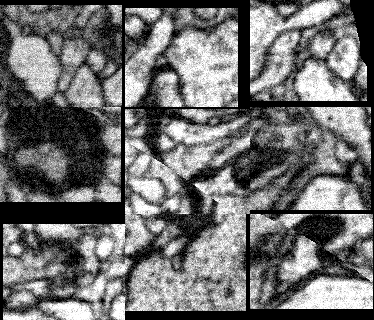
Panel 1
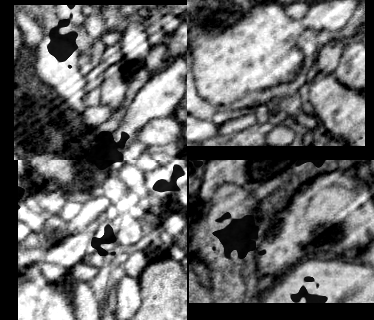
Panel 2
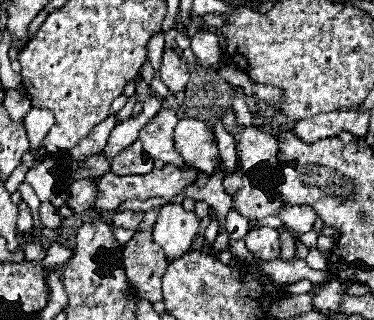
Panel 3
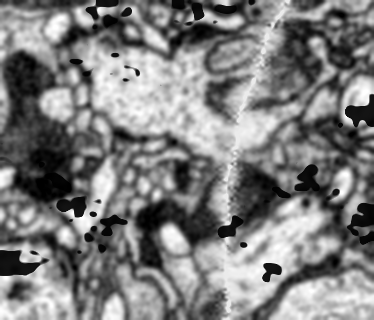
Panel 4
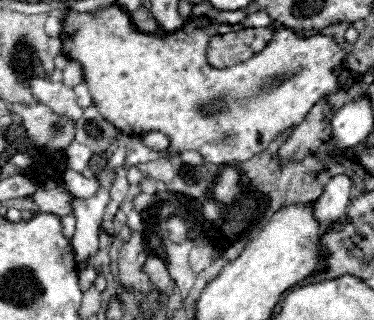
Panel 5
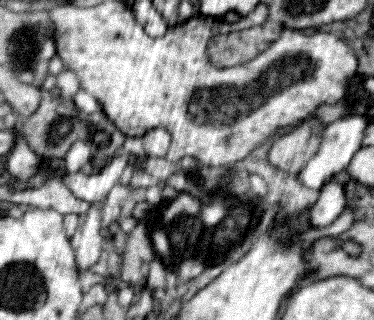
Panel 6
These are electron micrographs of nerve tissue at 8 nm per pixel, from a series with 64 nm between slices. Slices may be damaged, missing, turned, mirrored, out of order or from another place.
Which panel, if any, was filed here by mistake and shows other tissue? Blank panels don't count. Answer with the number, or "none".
3

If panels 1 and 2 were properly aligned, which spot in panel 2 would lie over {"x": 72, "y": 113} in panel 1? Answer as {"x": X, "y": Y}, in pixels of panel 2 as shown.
{"x": 77, "y": 122}

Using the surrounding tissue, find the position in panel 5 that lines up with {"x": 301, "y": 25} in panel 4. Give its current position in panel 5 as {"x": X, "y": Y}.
{"x": 300, "y": 32}

